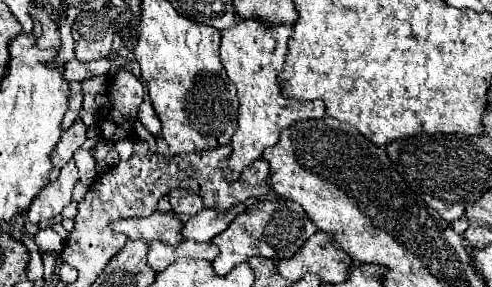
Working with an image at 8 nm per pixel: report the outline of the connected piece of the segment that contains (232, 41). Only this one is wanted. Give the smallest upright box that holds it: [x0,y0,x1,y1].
[220,18,326,174]

